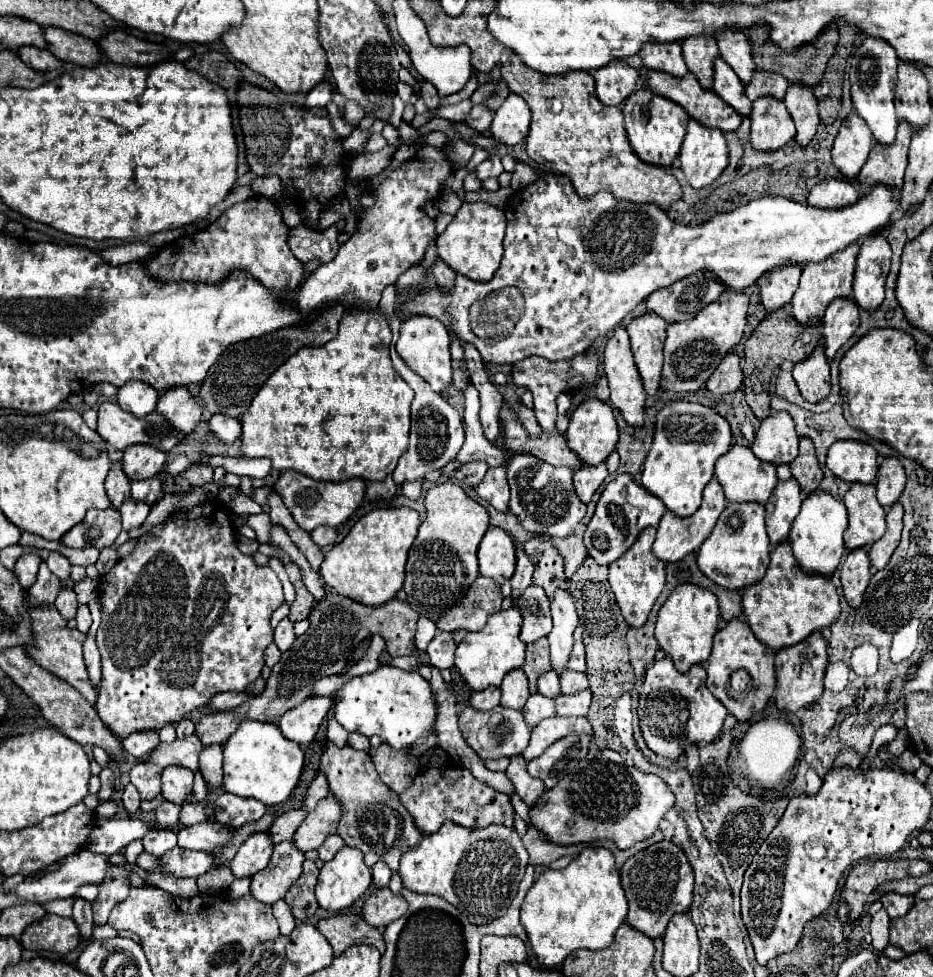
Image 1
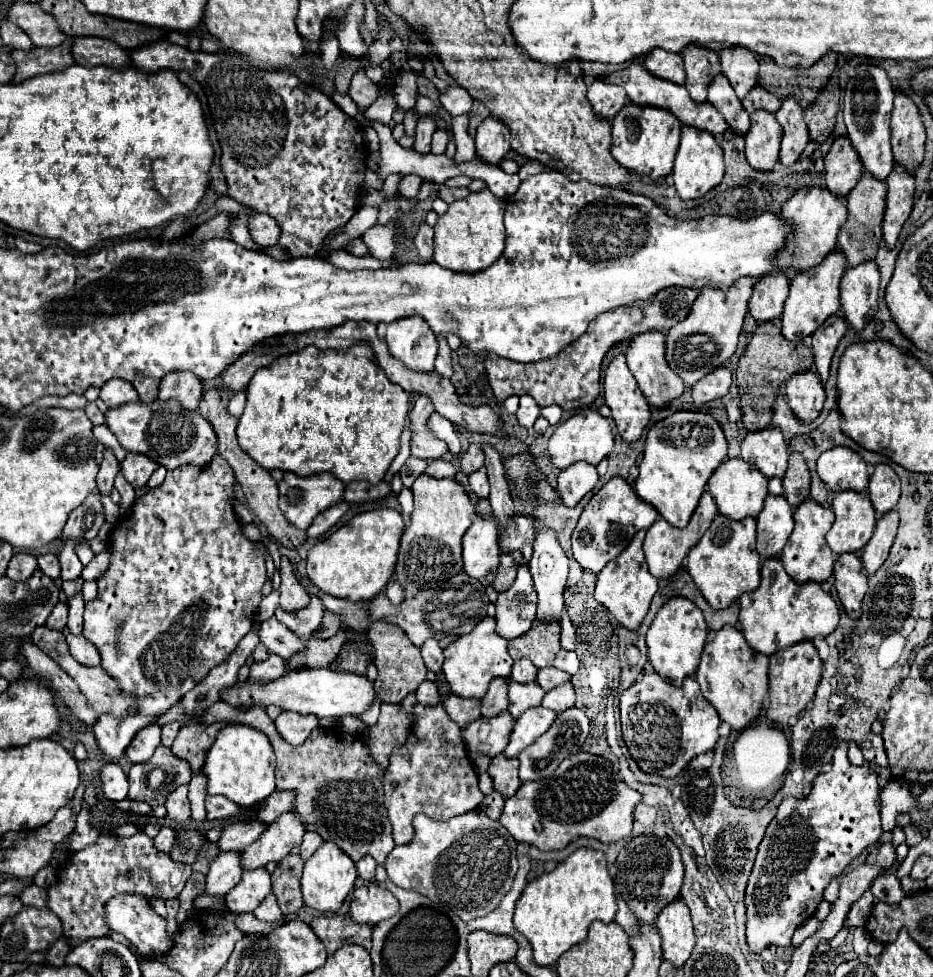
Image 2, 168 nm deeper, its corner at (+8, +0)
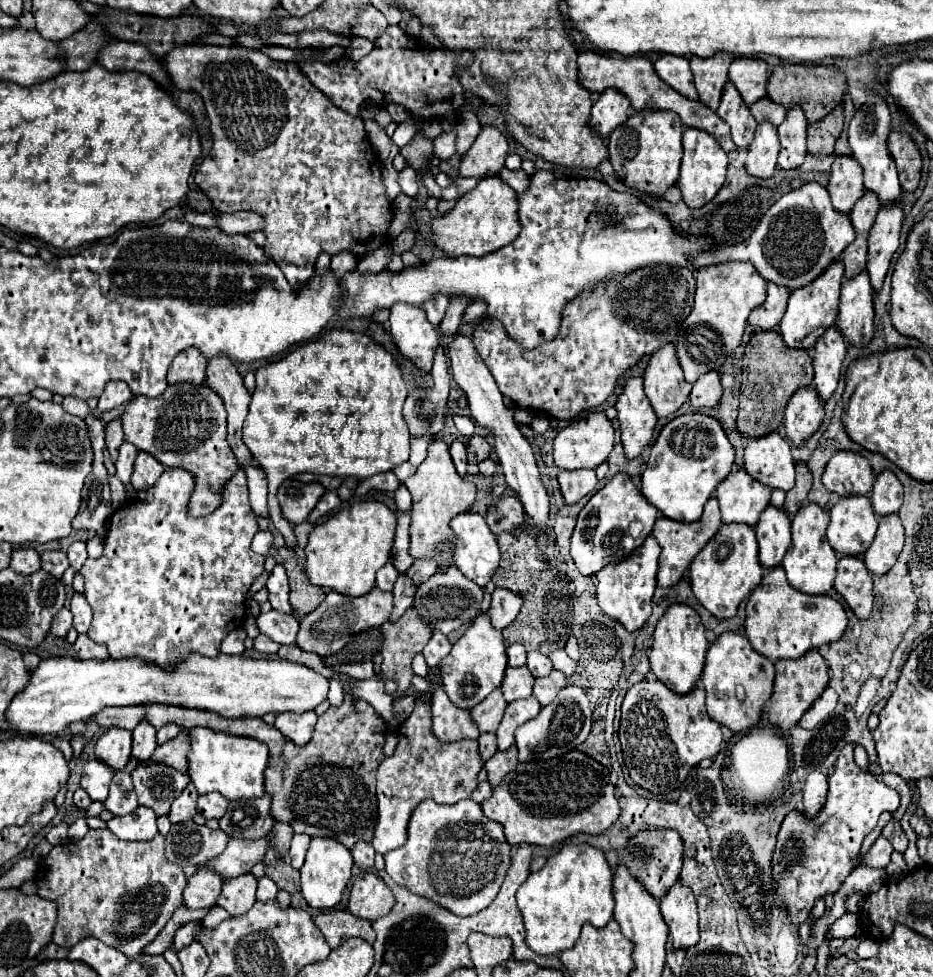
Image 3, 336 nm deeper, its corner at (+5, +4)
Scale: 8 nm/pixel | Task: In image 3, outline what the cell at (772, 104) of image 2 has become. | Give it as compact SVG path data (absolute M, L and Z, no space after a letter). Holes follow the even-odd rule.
M761 97L757 103L753 103L751 107L751 115L761 123L761 121L771 121L773 125L779 125L785 119L785 107L771 101L769 97Z

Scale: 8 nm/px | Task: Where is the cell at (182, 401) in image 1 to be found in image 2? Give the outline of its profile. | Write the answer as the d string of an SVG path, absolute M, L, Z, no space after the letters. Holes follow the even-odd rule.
M172 371L162 379L158 399L168 401L176 397L186 409L196 409L202 389L202 381L196 375L190 375L190 371Z

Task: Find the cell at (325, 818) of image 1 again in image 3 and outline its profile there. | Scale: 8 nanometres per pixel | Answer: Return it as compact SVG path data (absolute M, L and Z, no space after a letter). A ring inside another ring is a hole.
M265 835L263 839L253 839L253 841L233 837L229 841L229 847L221 855L217 855L217 859L211 859L207 865L217 869L219 875L225 875L225 879L239 877L243 873L249 873L255 863L263 861L271 843L273 843L271 835Z

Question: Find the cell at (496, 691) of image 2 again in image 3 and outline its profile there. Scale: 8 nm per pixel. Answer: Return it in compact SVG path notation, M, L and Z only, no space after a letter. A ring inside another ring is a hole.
M495 689L485 697L485 701L481 701L477 707L471 709L471 715L481 731L495 731L503 719L505 705L507 701L503 699L501 689Z

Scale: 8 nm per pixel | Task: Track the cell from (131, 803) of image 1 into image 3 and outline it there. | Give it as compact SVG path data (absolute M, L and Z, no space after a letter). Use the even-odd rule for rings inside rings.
M101 759L89 761L83 767L83 777L81 777L81 787L89 793L93 801L103 801L109 795L109 785L115 777L115 771Z

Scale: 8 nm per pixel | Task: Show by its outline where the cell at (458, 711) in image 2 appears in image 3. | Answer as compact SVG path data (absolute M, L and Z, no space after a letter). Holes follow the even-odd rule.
M437 687L433 691L431 711L433 711L433 733L441 741L477 739L481 733L477 723L471 719L471 711L453 705L443 687Z

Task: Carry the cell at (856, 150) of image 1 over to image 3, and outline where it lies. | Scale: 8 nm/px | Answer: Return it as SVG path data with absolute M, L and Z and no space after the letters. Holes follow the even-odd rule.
M837 155L833 165L831 165L831 177L827 191L831 195L833 207L837 211L849 213L857 199L865 193L863 187L863 175L861 175L861 165L853 159L853 155Z

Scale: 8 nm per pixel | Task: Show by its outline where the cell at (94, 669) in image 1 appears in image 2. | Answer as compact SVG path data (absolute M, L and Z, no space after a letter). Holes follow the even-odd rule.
M68 635L66 637L68 641L68 647L70 647L70 653L72 657L82 663L82 665L88 665L88 667L98 667L100 665L100 655L98 651L92 647L90 641L86 641L82 635L74 637L74 635Z

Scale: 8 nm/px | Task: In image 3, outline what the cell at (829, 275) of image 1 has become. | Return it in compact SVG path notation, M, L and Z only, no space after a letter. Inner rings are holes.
M833 261L823 271L823 275L819 275L819 279L815 279L813 283L805 285L801 289L793 289L791 291L785 317L781 319L781 325L779 325L779 331L781 331L781 335L783 335L783 339L785 339L785 343L789 347L797 347L797 349L813 347L815 341L819 339L819 335L825 333L825 329L831 327L837 321L841 281L843 281L841 261Z

